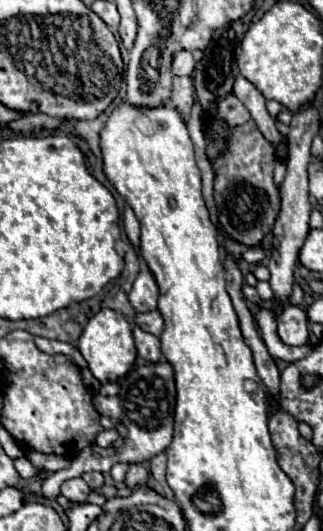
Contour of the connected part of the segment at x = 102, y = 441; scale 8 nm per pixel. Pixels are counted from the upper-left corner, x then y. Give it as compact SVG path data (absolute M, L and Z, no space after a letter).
M116 428L102 430L102 432L98 432L98 436L96 436L96 444L102 446L102 448L108 448L116 438L118 438L118 430L116 430Z

